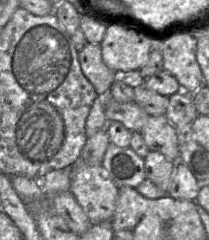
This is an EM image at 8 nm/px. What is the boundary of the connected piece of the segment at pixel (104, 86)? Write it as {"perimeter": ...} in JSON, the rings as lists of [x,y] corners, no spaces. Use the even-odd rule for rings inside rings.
{"perimeter":[[[88,43],[78,52],[80,67],[99,96],[106,96],[115,81],[115,72],[102,59],[100,44]]]}

